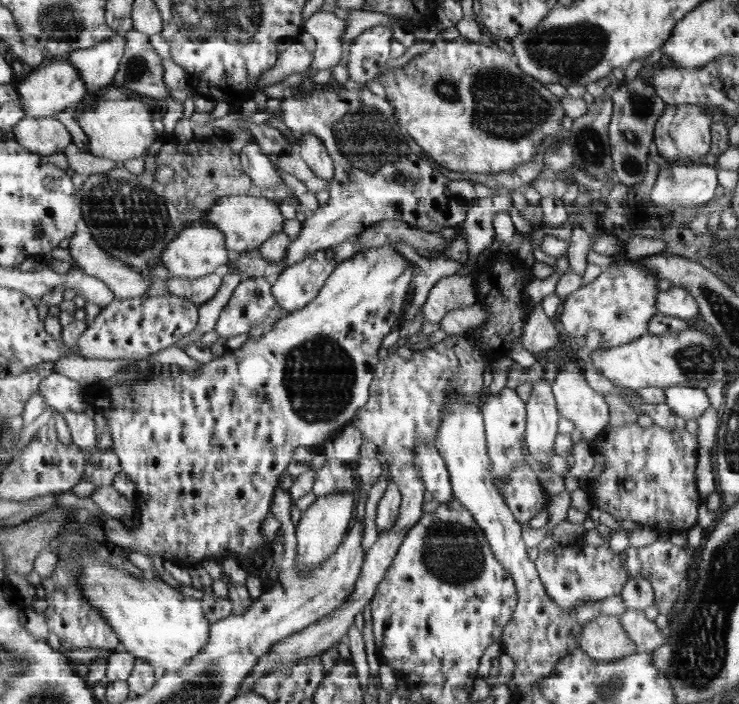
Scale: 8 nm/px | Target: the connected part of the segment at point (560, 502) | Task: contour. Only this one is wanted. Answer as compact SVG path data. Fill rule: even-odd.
M561 492L561 494L555 494L555 496L549 496L549 502L547 502L547 514L549 514L549 520L543 528L539 530L531 530L527 528L527 524L523 526L523 540L527 540L527 548L537 548L539 542L545 540L547 534L553 534L551 530L565 522L567 518L567 510L571 506L571 494L569 492Z

